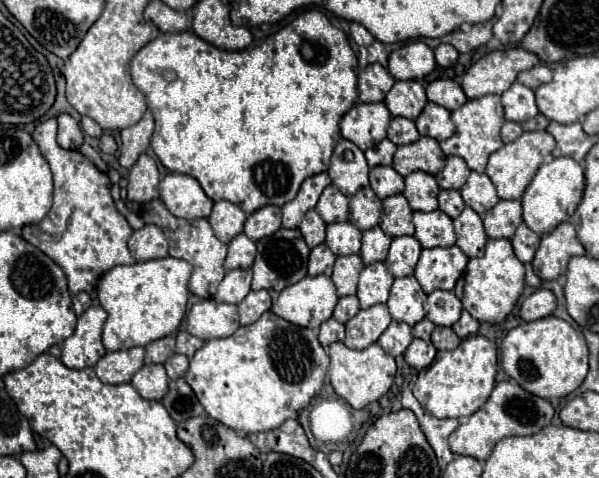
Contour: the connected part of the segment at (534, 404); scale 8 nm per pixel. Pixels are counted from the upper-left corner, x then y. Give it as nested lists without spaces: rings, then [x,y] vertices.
[[[501,381],[493,389],[485,407],[479,409],[477,413],[473,413],[467,423],[459,425],[449,435],[449,449],[455,455],[469,455],[479,461],[485,461],[491,455],[491,447],[497,441],[511,437],[511,435],[535,435],[551,423],[553,413],[555,411],[547,399],[527,393],[525,389],[517,387],[517,383],[513,383],[513,381]]]

